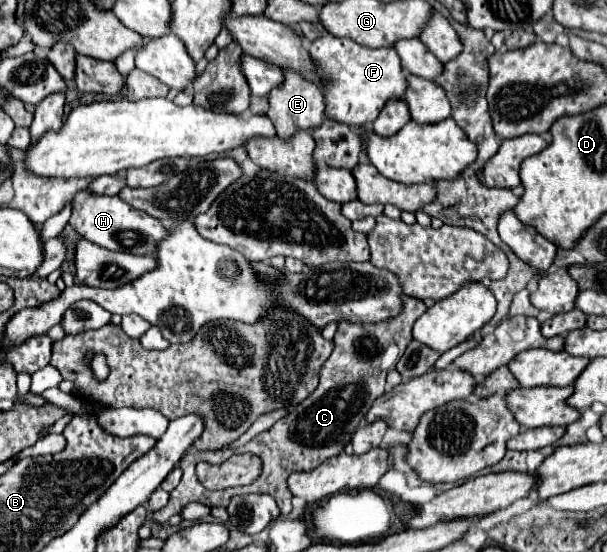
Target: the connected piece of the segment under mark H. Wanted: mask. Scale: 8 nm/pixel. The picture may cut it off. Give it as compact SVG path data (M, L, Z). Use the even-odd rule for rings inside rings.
M82 189L82 193L76 193L72 199L72 217L68 223L78 231L80 237L100 247L134 255L154 255L156 243L166 237L166 227L158 219L134 209L132 205L126 205L126 201L122 201L118 195L98 195L90 193L88 189Z

